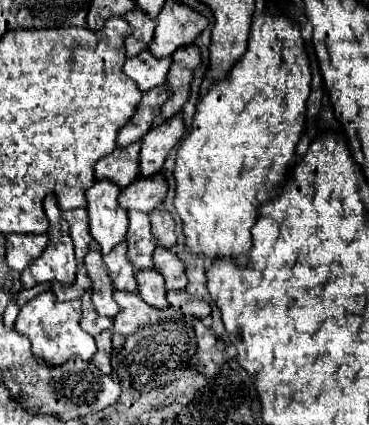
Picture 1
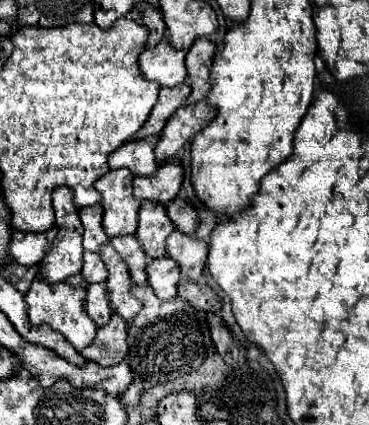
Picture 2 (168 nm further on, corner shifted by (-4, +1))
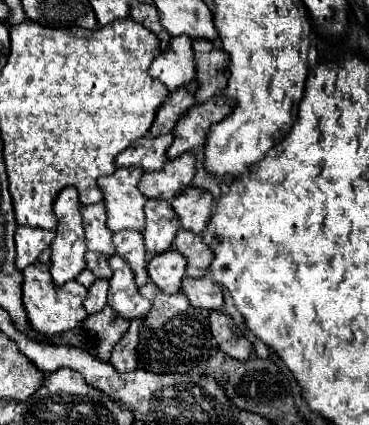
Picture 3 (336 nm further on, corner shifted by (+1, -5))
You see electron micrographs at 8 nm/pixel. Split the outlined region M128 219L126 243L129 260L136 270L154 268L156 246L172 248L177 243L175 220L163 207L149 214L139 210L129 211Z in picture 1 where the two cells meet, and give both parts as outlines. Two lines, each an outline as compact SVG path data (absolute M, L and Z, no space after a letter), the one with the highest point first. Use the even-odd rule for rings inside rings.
M160 207L149 213L152 233L157 240L156 246L172 248L177 243L175 220L167 209Z
M139 210L128 212L129 227L126 233L128 257L136 270L154 268L153 253L157 240L152 233L148 213Z

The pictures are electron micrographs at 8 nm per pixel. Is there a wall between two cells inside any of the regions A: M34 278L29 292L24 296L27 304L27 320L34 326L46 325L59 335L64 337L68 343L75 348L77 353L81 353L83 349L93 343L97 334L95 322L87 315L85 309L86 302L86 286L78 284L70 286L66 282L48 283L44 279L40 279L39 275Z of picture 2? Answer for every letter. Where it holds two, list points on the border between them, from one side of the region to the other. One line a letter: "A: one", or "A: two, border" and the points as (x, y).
A: one

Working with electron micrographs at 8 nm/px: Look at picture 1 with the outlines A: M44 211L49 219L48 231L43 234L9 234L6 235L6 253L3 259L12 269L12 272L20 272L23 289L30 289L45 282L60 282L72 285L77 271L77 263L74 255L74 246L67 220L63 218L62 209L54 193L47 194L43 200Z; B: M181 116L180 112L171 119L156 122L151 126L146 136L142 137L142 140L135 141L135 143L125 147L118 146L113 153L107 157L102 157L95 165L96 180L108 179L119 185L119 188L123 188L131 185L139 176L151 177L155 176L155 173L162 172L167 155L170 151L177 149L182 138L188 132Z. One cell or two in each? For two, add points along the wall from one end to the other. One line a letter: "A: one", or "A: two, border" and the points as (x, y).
A: two, border (46, 233), (46, 246), (20, 272)
B: two, border (142, 140), (138, 158), (140, 175)

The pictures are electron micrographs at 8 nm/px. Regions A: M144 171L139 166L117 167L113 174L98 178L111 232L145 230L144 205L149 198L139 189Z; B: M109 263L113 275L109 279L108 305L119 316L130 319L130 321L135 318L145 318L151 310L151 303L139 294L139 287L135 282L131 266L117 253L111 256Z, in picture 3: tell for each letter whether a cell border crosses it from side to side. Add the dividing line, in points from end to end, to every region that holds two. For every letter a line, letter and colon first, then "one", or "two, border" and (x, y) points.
A: one
B: one

